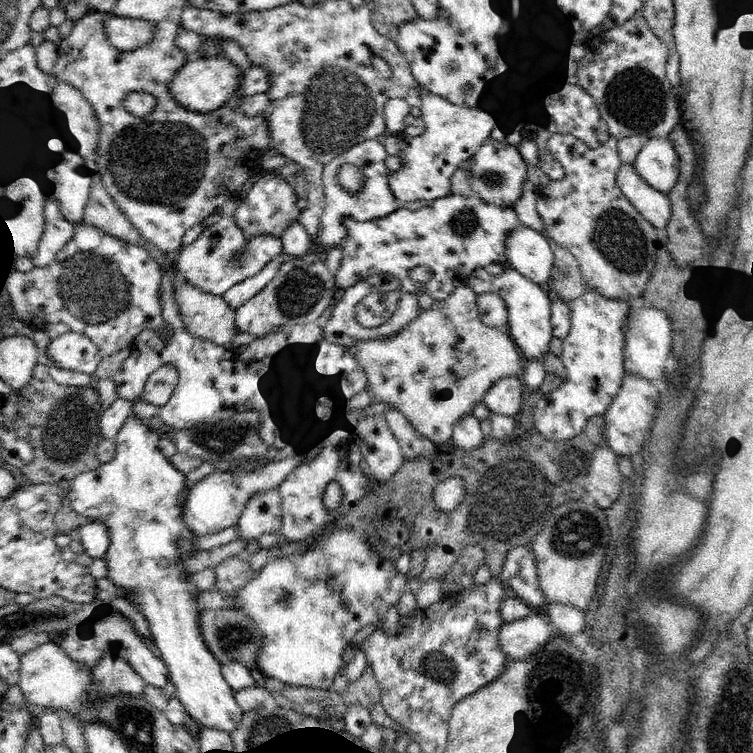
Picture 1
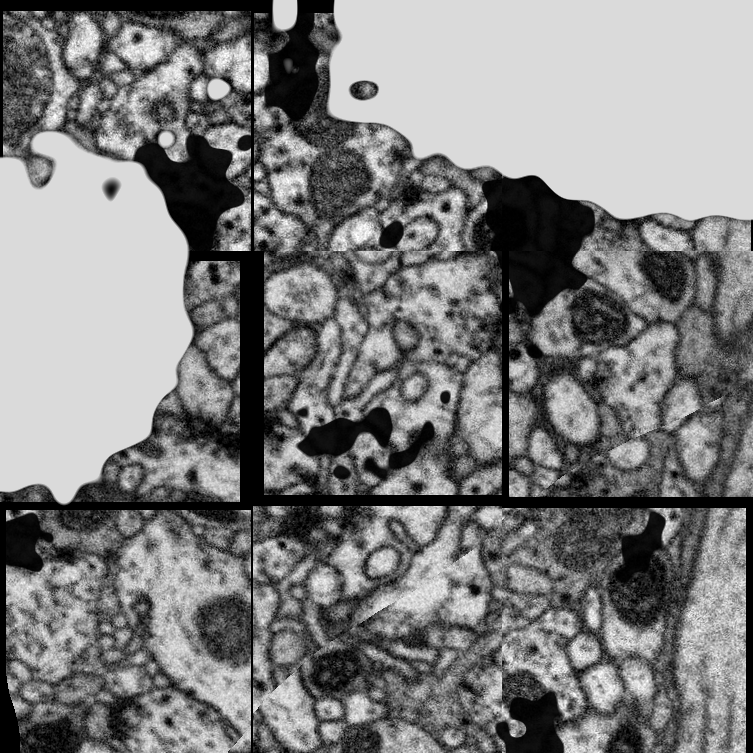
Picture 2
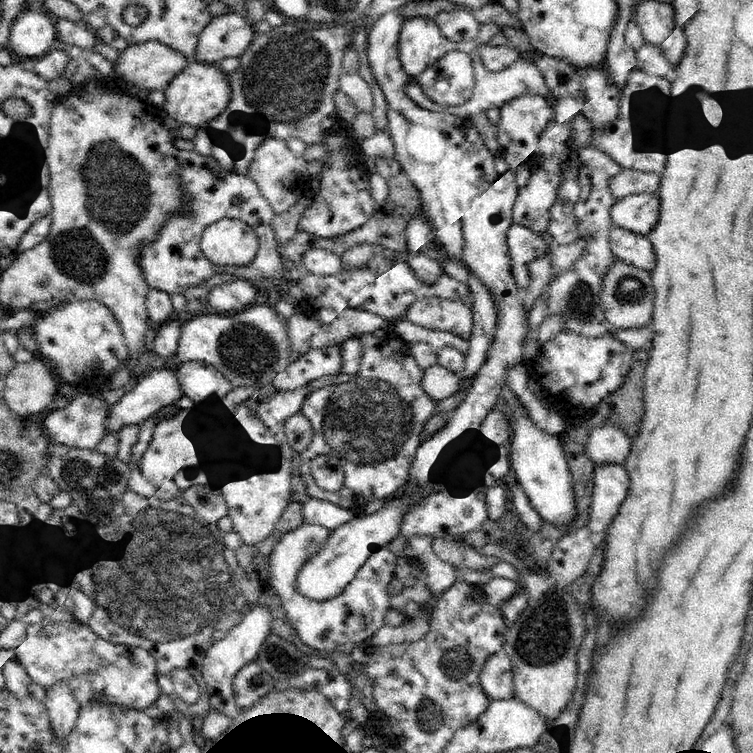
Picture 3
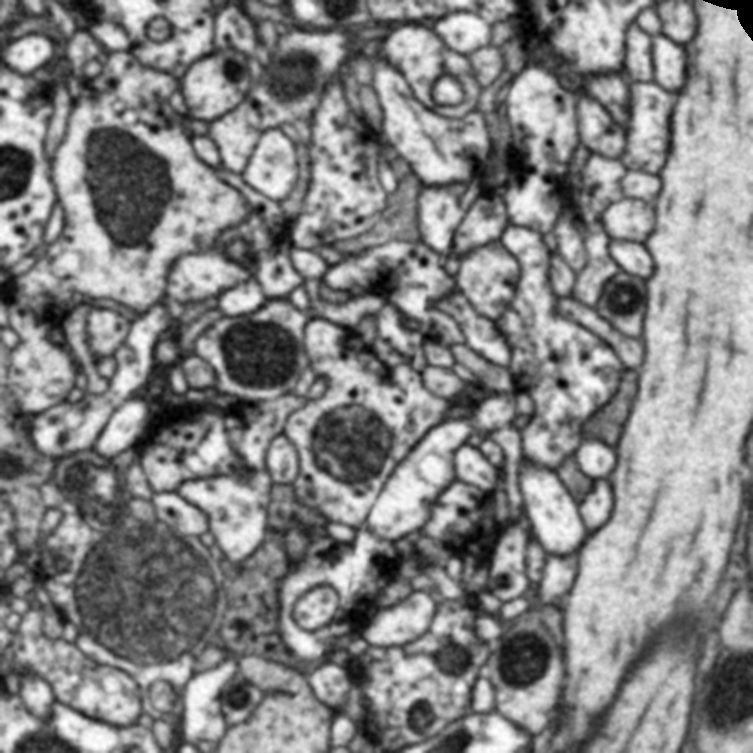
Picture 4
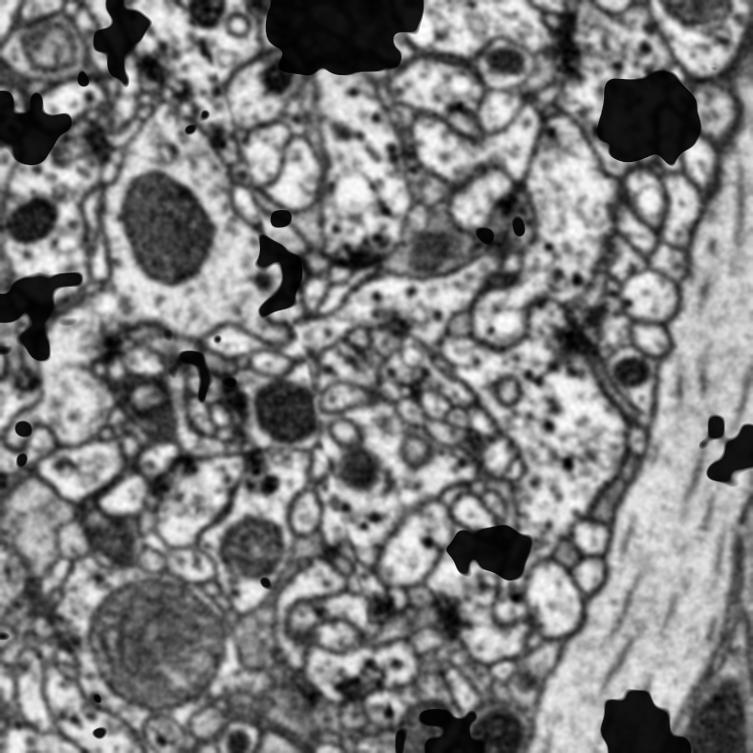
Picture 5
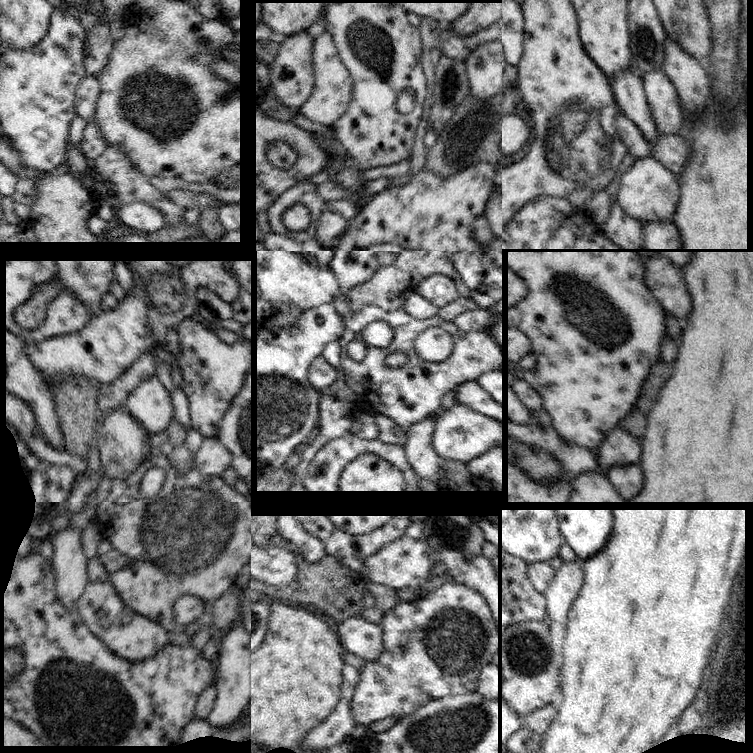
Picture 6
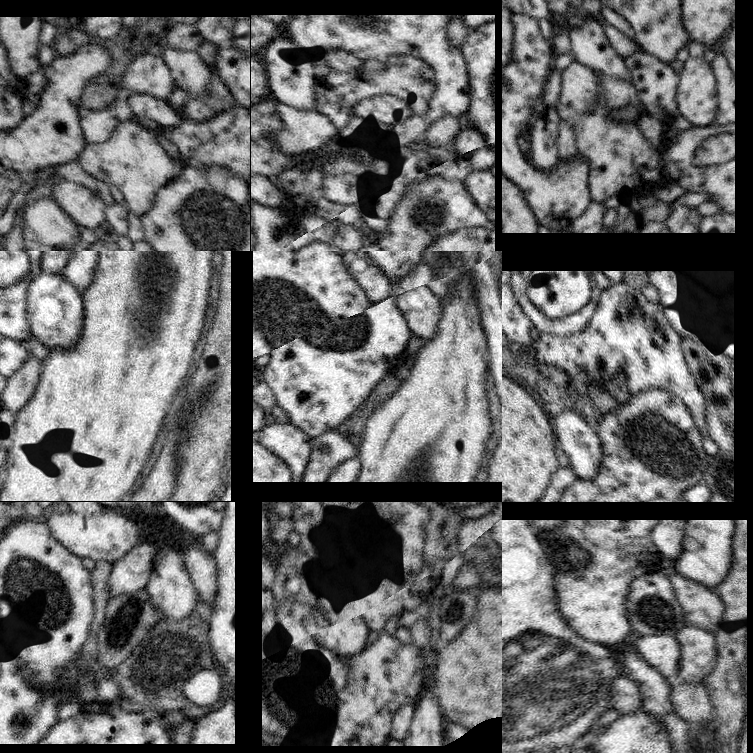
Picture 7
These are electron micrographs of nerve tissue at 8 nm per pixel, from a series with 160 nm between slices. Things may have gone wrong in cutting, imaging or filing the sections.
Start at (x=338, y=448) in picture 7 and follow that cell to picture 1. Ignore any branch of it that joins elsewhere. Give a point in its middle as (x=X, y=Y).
(x=648, y=342)

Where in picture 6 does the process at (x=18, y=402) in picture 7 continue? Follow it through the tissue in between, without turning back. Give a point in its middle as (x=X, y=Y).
(x=560, y=595)

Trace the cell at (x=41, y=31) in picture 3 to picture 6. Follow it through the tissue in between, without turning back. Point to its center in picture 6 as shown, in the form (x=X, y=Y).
(x=23, y=18)

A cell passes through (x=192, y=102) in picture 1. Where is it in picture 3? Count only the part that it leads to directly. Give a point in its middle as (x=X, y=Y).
(x=200, y=94)

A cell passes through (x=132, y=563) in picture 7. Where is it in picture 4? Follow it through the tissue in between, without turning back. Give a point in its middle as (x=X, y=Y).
(x=486, y=64)

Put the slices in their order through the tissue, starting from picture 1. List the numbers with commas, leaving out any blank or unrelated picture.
1, 2, 3, 4, 5, 6, 7

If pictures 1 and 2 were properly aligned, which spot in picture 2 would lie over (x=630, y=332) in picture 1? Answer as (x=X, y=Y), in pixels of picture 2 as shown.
(x=664, y=359)

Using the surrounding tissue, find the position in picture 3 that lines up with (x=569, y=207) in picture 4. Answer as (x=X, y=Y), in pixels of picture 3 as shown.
(x=575, y=208)

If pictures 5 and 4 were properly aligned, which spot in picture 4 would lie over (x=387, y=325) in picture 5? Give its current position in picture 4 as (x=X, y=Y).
(x=368, y=300)

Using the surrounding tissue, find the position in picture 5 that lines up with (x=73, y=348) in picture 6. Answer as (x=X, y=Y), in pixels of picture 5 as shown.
(x=53, y=467)

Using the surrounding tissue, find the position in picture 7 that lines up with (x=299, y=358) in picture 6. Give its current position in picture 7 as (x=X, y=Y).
(x=242, y=177)

